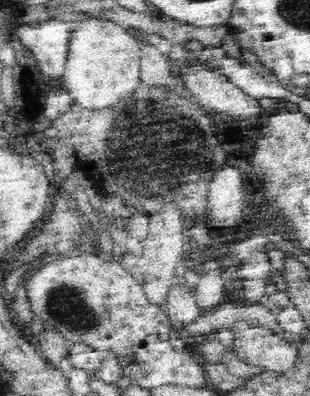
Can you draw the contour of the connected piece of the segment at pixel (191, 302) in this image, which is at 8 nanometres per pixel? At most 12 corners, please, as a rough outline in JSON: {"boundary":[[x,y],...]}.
{"boundary":[[184,284],[171,286],[164,310],[177,332],[203,312]]}

